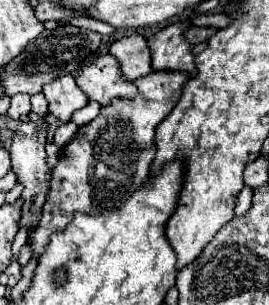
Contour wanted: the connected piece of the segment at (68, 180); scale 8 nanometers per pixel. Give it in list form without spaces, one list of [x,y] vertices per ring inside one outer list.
[[[168,70],[136,78],[136,98],[114,98],[90,124],[78,128],[76,136],[60,152],[58,166],[54,168],[50,180],[50,194],[42,208],[42,220],[38,224],[38,230],[28,238],[32,242],[34,254],[40,256],[44,252],[46,244],[50,242],[50,234],[56,230],[66,230],[74,218],[74,212],[100,214],[112,210],[120,200],[128,198],[142,186],[150,174],[150,164],[156,154],[156,126],[172,112],[180,100],[186,80],[188,74]]]

